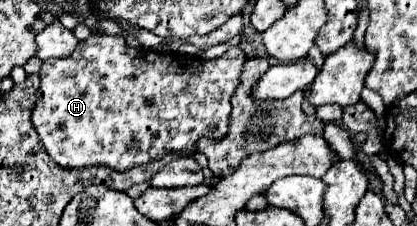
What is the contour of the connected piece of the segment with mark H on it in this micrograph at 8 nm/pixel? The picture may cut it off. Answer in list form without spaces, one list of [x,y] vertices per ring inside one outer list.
[[[91,33],[85,41],[81,41],[77,45],[77,49],[65,57],[65,59],[49,59],[41,65],[39,77],[41,77],[41,85],[37,89],[37,101],[35,107],[31,111],[31,121],[35,131],[41,137],[41,143],[45,145],[47,153],[53,157],[53,161],[57,161],[61,167],[93,167],[93,165],[109,165],[115,171],[127,171],[135,165],[143,165],[143,163],[151,163],[161,159],[165,153],[181,153],[181,155],[193,155],[195,153],[195,145],[201,137],[209,137],[209,139],[221,139],[227,133],[227,119],[231,113],[231,95],[235,93],[237,85],[239,85],[239,75],[243,69],[243,63],[247,61],[245,53],[241,51],[241,47],[231,47],[223,57],[219,59],[211,59],[211,61],[201,61],[197,57],[189,57],[189,55],[181,55],[181,53],[159,53],[153,49],[143,49],[143,47],[127,47],[125,39],[119,35],[95,35]]]

